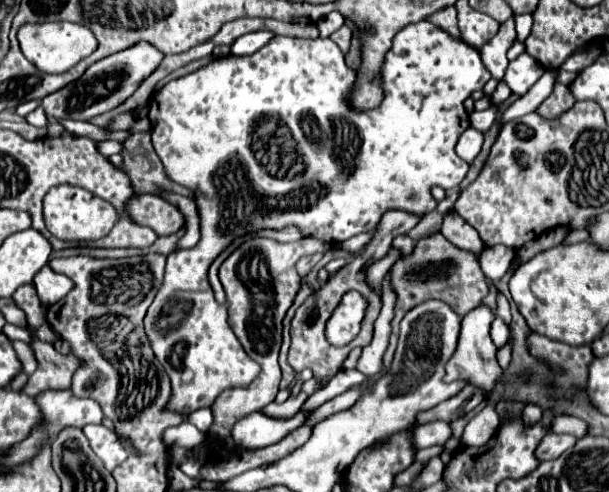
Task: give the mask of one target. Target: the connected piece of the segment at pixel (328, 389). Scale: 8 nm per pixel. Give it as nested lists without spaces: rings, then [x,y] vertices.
[[[342,369],[342,371],[338,371],[338,373],[326,383],[324,389],[320,389],[318,393],[314,393],[314,395],[304,403],[302,409],[316,409],[316,407],[320,407],[322,403],[334,399],[336,395],[348,391],[350,387],[360,385],[362,381],[364,381],[364,373],[360,373],[360,371],[356,371],[356,369],[354,369],[354,371],[344,371],[344,369]]]

